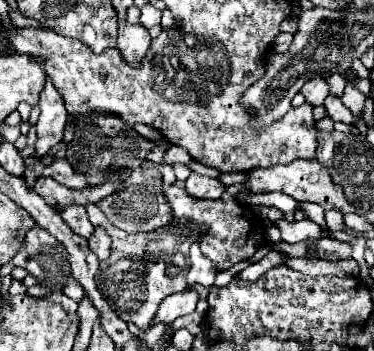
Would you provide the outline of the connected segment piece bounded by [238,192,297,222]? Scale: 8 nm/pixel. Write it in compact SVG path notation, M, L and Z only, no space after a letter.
M281 192L259 193L254 195L239 194L239 198L248 204L263 204L273 206L285 214L285 219L289 222L295 222L294 211L297 202L294 198Z

